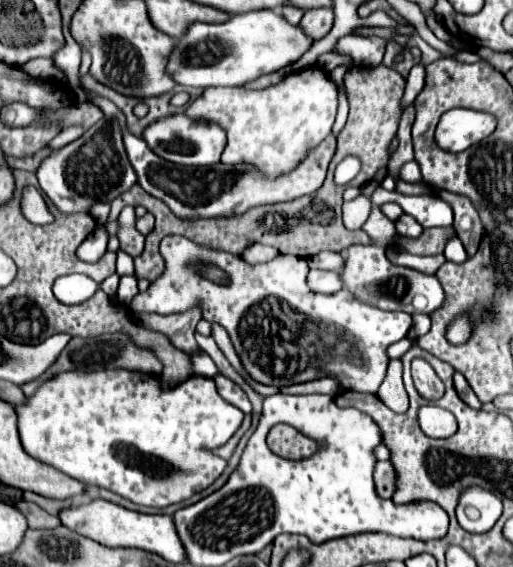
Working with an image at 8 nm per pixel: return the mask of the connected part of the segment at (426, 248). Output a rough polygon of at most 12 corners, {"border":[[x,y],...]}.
{"border":[[453,227],[424,230],[420,240],[396,236],[394,244],[412,254],[442,254]]}

